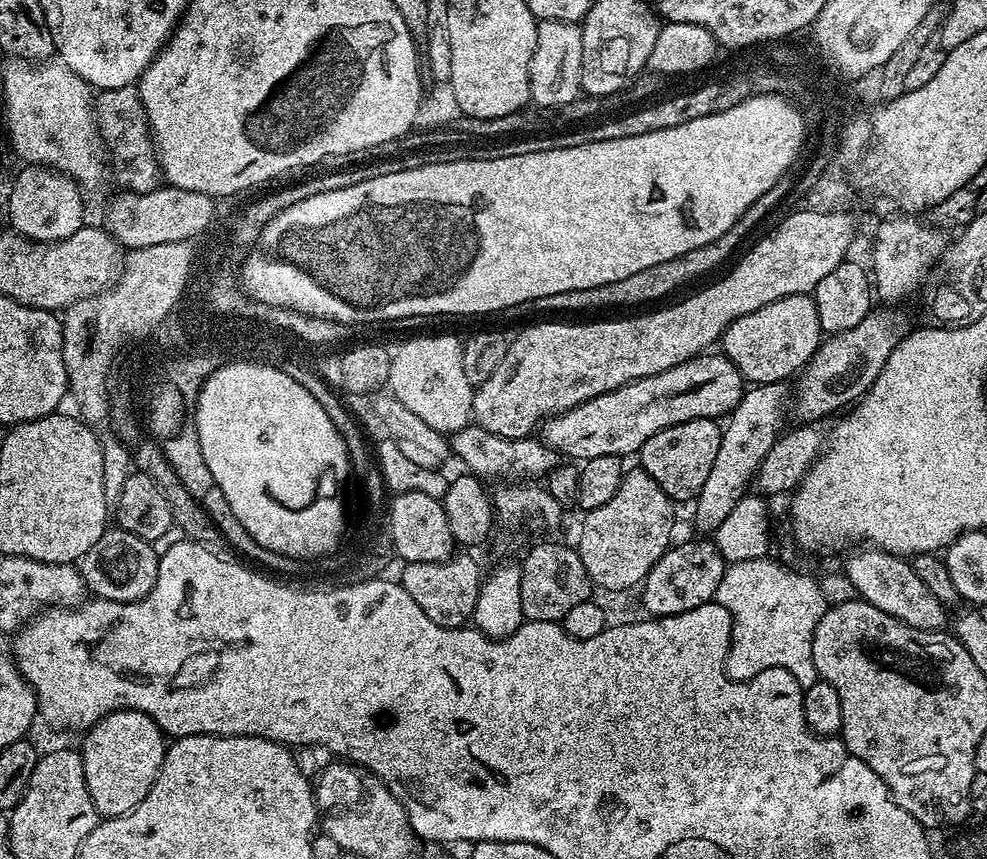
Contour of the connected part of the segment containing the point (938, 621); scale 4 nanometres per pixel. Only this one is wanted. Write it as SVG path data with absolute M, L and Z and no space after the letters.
M864 546L861 549L842 567L844 575L848 576L856 588L859 599L870 602L870 606L878 606L878 610L890 614L890 618L898 618L911 628L938 632L945 627L949 613L944 604L931 594L929 587L918 578L913 565L905 557L883 552L875 546Z

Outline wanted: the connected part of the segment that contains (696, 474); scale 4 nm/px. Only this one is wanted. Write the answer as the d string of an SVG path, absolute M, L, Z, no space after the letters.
M691 420L658 430L658 434L654 434L654 438L646 438L640 448L639 467L643 468L646 474L650 474L650 478L654 478L658 486L662 486L662 490L672 501L695 501L709 477L710 470L713 469L721 431L721 425L716 420Z

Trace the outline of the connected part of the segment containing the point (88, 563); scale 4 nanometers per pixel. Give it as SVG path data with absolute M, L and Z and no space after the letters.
M119 526L105 530L102 538L98 538L98 542L94 542L94 546L90 546L90 550L86 550L84 557L78 561L81 577L93 597L123 604L150 594L158 578L159 565L160 557L156 556L149 541L138 538Z

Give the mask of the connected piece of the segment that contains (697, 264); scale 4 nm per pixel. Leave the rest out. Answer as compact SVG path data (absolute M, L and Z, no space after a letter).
M773 190L765 194L758 202L754 202L754 206L748 208L747 214L737 224L730 226L730 230L726 230L726 234L722 234L722 238L718 238L706 246L698 246L698 250L690 250L686 254L670 258L670 262L658 262L658 266L650 266L650 270L638 270L638 274L630 274L630 278L618 278L618 282L610 282L606 286L594 286L586 290L570 290L566 294L550 294L546 298L538 298L532 302L522 302L518 306L510 306L506 313L507 319L520 320L523 316L530 315L532 310L556 312L552 314L584 312L587 308L624 308L620 310L628 310L631 309L628 308L631 304L648 304L651 300L660 300L663 296L678 291L683 284L688 284L691 280L696 280L699 276L714 271L715 268L721 267L720 269L723 269L737 255L736 247L743 242L744 235L779 202L778 193L779 191Z

